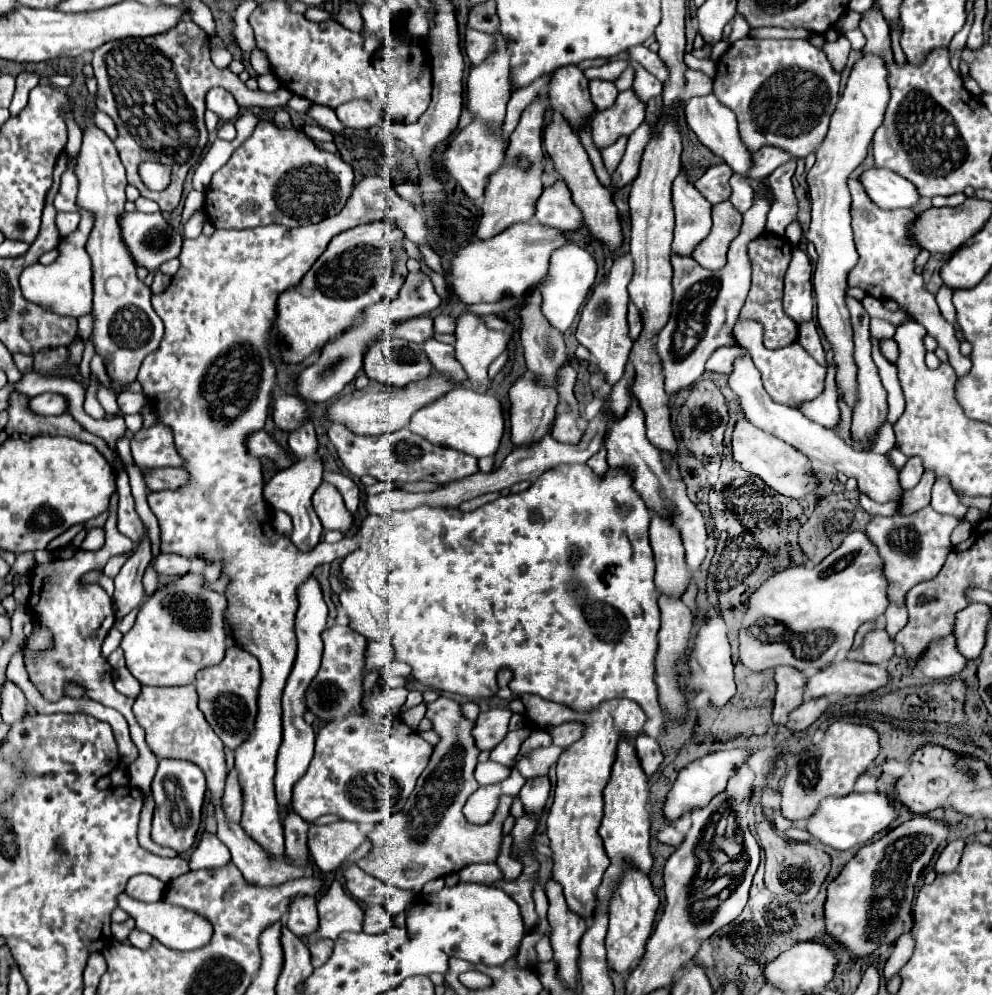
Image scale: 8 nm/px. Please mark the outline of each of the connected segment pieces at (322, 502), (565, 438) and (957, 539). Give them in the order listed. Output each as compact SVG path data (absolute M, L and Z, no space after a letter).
M323 482L313 494L313 508L323 524L323 530L337 530L347 534L353 526L353 514L345 508L339 490L333 484Z
M561 400L559 402L559 418L555 420L555 428L553 428L553 436L557 436L559 442L567 442L567 444L579 444L583 438L583 432L577 428L575 418L569 414L569 406Z
M966 519L960 520L959 525L955 528L951 535L951 542L953 546L967 540L970 537L972 530L973 526L969 521Z

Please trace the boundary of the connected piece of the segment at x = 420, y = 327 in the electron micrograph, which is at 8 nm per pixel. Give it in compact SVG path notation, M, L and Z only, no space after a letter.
M417 316L413 320L405 320L405 324L397 324L397 328L391 328L391 334L415 344L423 344L425 340L433 338L433 320L431 316Z

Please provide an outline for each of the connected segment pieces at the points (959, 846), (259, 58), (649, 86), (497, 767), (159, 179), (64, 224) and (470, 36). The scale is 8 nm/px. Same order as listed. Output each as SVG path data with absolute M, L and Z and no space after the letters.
M949 840L947 842L947 846L941 850L941 854L939 854L937 862L935 862L937 874L939 872L953 872L959 866L959 860L961 860L961 854L963 854L963 846L965 846L963 840Z
M257 48L251 52L251 66L253 66L253 70L255 70L257 74L267 74L267 72L271 72L271 66L269 66L265 54L263 54L261 50L257 50Z
M631 64L635 68L635 82L633 82L633 90L637 92L639 98L649 100L651 96L659 96L663 84L659 80L655 80L649 72L643 72L643 68L637 68L637 64Z
M487 760L487 762L481 762L477 764L475 768L475 778L481 786L485 784L493 784L493 782L501 782L505 780L505 776L509 776L509 768L505 768L503 764L497 764L493 760Z
M147 160L147 162L141 162L139 164L139 176L141 176L143 184L149 190L161 192L171 182L171 168L167 164L159 164L159 162Z
M57 212L57 228L59 228L59 232L61 232L61 236L65 236L65 234L69 234L71 230L75 230L77 228L77 224L79 224L79 214L77 212Z
M473 28L465 30L465 52L467 52L471 64L481 64L481 60L485 60L489 56L491 48L493 48L491 34L477 32Z

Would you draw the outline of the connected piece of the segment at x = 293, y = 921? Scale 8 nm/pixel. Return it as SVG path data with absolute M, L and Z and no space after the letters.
M295 896L293 902L289 904L285 926L297 936L305 936L305 934L311 934L317 928L317 924L319 924L319 918L317 918L317 908L315 908L315 898Z

